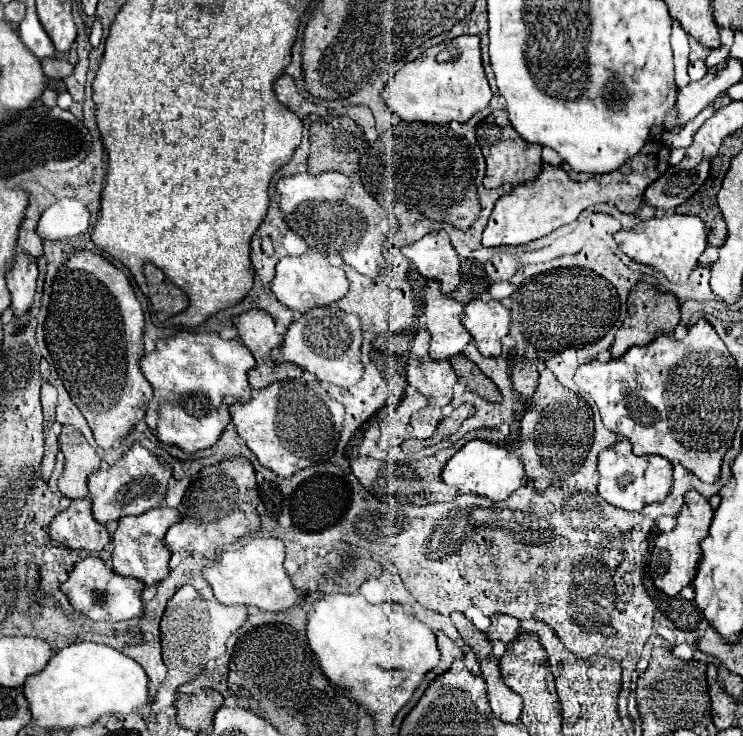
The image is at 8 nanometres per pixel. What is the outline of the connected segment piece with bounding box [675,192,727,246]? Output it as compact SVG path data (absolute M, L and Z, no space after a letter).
M695 192L685 204L677 206L675 212L677 214L697 214L699 218L705 220L705 228L707 228L707 238L711 246L721 246L725 242L727 236L727 228L725 228L725 220L723 214L717 206L715 200L717 194L707 194L707 192Z

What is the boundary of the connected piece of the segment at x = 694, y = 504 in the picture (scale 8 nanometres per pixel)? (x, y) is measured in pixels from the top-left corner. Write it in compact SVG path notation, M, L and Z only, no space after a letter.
M695 490L687 492L685 496L685 504L677 516L677 524L673 528L673 532L665 532L657 538L653 552L649 556L649 570L651 570L651 578L655 582L655 586L659 590L663 590L669 596L677 596L693 578L697 572L697 566L703 558L703 550L701 550L701 540L707 536L709 532L709 524L713 520L713 508L709 506L707 498L703 498L701 494L697 494Z

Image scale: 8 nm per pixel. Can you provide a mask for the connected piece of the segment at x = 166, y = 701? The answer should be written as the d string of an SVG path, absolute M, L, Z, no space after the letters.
M183 586L177 594L169 600L163 620L161 620L161 648L163 648L163 662L167 666L167 678L161 682L155 702L151 704L153 712L163 712L167 706L175 704L177 688L195 678L197 670L201 670L203 662L209 660L207 650L223 650L227 638L243 626L247 620L245 606L223 606L217 600L203 600L201 594L193 586Z

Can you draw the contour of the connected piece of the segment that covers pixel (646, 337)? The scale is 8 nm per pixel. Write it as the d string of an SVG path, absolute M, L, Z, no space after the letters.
M637 282L635 288L631 288L629 292L629 300L627 300L627 318L623 322L623 326L619 328L615 342L613 342L613 358L615 356L623 356L623 352L631 346L643 346L649 344L657 334L673 334L673 328L679 322L679 302L671 292L659 292L655 286L645 284L645 282Z

